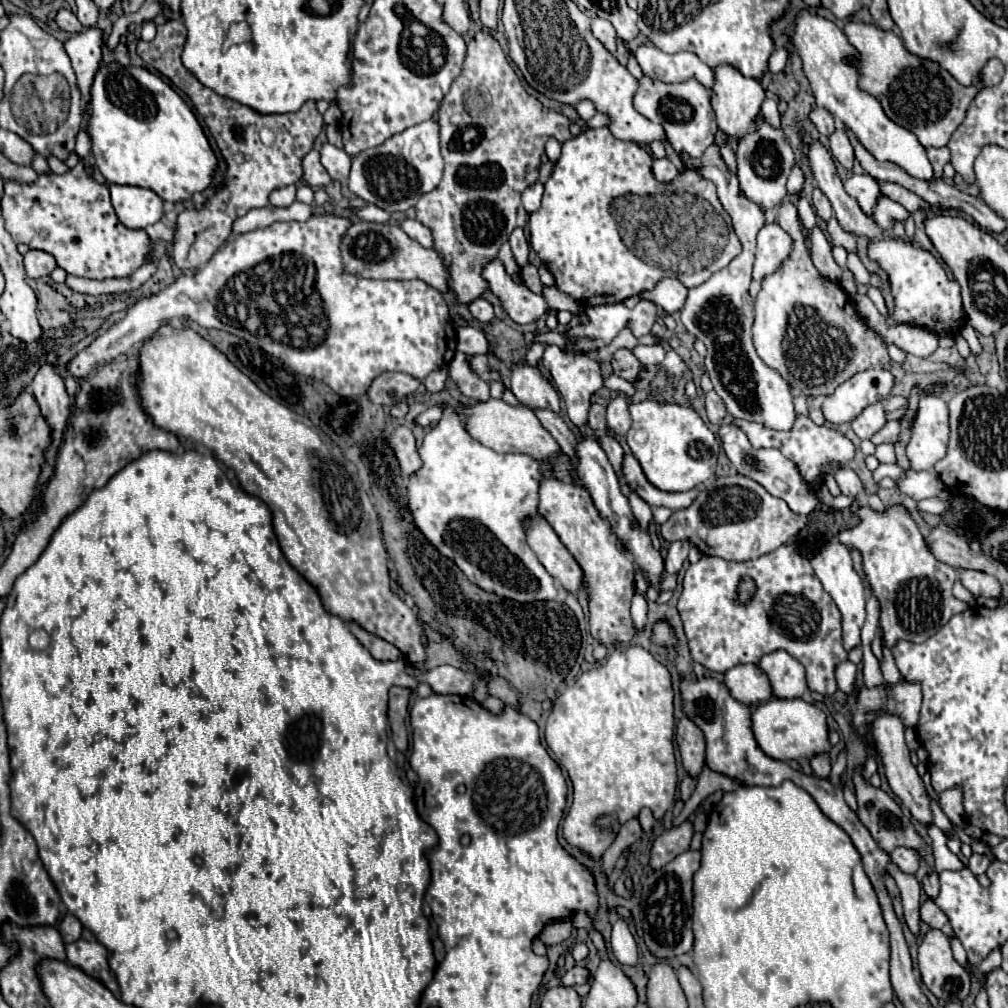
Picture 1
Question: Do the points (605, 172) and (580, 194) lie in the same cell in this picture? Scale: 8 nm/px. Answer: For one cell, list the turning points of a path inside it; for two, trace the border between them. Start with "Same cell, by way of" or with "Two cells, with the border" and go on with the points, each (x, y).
Same cell, by way of (593, 184)

